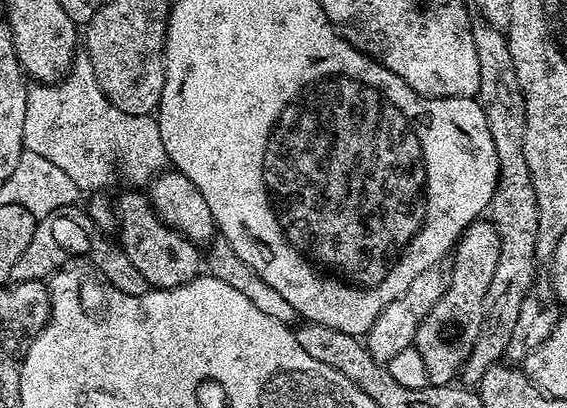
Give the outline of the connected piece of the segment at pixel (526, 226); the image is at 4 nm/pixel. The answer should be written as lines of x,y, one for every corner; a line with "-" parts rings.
486,21
476,22
471,32
477,49
477,65
481,69
477,98
485,113
485,121
489,121
489,133
497,149
499,166
499,180
491,198
489,222
497,229
497,237
501,241
497,273
493,273
493,281
489,281
489,293
485,293
481,329
477,333
473,353
469,353
461,372
464,384
478,385
491,366
506,356
509,336
517,326
523,299
537,279
537,193
533,189
529,165
525,162
525,97
517,81
517,69
513,69
513,57
509,57
506,34

